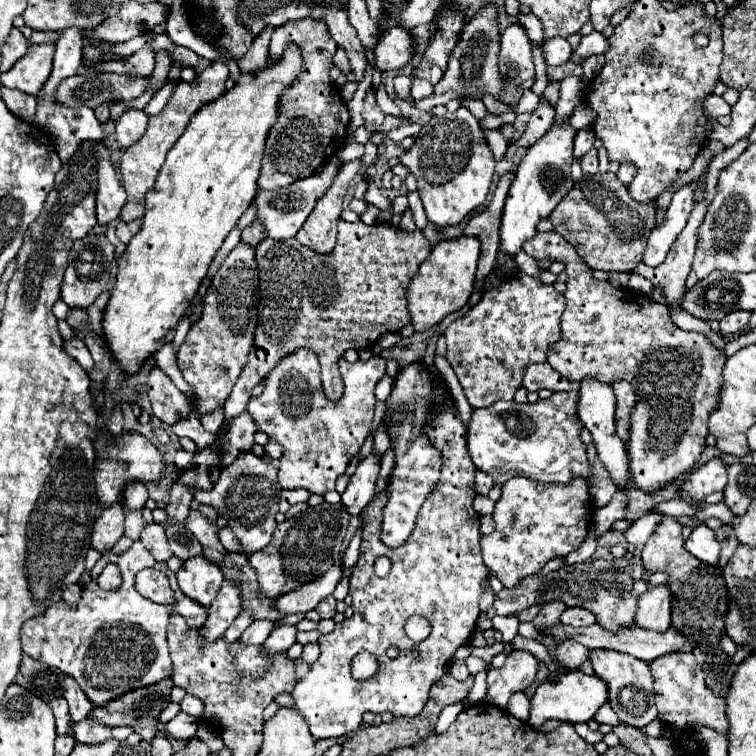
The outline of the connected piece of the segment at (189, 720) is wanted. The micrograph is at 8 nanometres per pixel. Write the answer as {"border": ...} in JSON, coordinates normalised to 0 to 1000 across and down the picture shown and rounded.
{"border":[[[237,940],[237,943],[221,956],[218,967],[221,967],[221,972],[226,972],[226,975],[231,975],[231,978],[253,978],[253,975],[258,975],[261,962],[263,962],[263,954],[261,954],[258,948]]]}

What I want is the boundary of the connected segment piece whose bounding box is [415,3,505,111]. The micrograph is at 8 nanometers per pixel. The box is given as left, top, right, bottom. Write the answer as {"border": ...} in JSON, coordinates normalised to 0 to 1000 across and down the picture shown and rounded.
{"border":[[[655,4],[639,7],[615,33],[602,67],[594,75],[594,91],[586,104],[575,112],[575,123],[565,131],[549,134],[549,142],[557,147],[567,147],[575,139],[591,139],[597,131],[607,131],[612,126],[623,131],[639,131],[639,126],[652,126],[657,134],[665,134],[668,107],[660,99],[660,17]]]}

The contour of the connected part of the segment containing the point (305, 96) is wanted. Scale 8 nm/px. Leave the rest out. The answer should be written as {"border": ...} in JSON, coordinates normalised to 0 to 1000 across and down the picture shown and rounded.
{"border":[[[409,22],[380,28],[377,33],[361,41],[356,75],[366,81],[377,60],[382,57],[390,57],[398,62],[403,94],[374,123],[374,131],[369,139],[369,157],[358,168],[353,181],[348,224],[340,239],[343,250],[369,250],[396,237],[411,234],[438,205],[446,202],[446,197],[459,181],[459,165],[462,165],[459,136],[451,131],[448,120],[435,107],[435,91],[440,86],[446,57],[438,52],[433,33],[427,28],[417,28]]]}

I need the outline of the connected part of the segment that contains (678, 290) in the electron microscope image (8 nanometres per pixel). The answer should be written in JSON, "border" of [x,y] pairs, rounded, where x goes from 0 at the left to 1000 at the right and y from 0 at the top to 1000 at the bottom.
{"border":[[[930,245],[922,250],[922,266],[919,266],[919,276],[914,279],[914,287],[906,298],[906,303],[898,308],[898,313],[893,316],[893,321],[888,324],[880,345],[872,351],[872,353],[856,353],[853,348],[845,348],[840,353],[840,361],[856,366],[866,382],[872,382],[880,393],[880,401],[885,406],[893,406],[893,409],[901,409],[901,401],[903,401],[903,390],[906,390],[906,372],[909,372],[909,364],[914,361],[914,348],[917,348],[917,337],[919,337],[919,321],[922,321],[922,303],[925,298],[930,295],[930,284],[935,279],[935,271],[930,269]]]}

